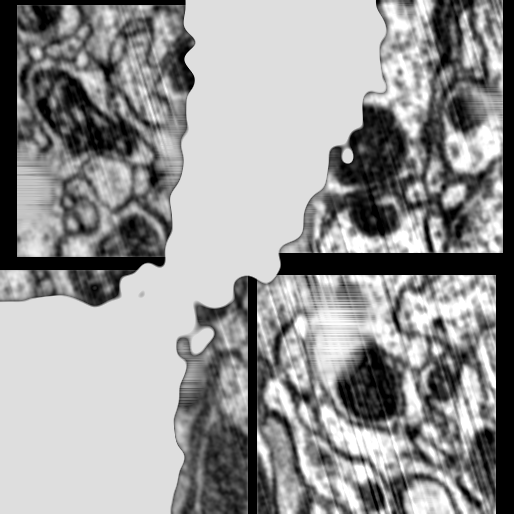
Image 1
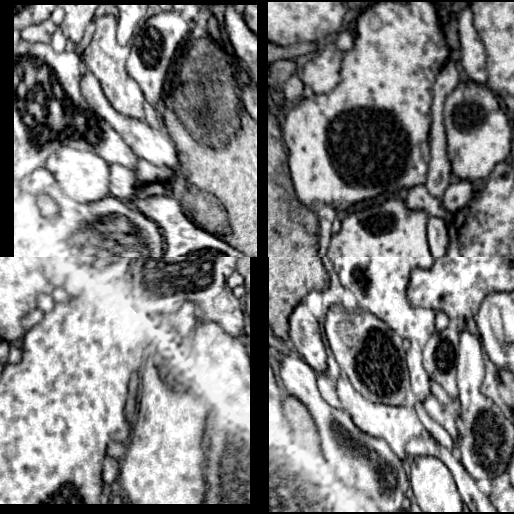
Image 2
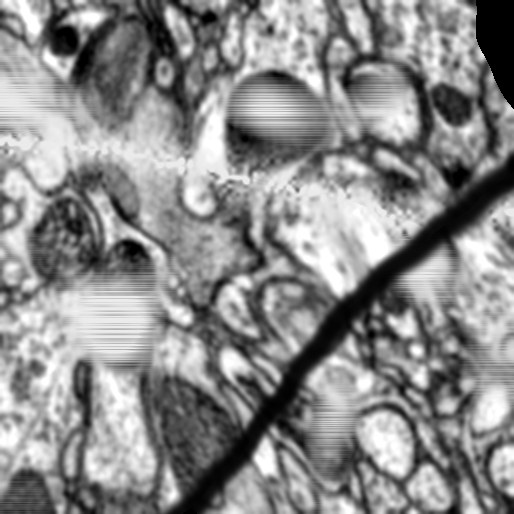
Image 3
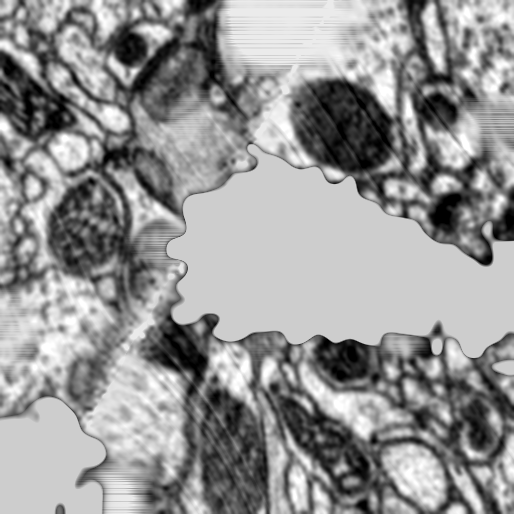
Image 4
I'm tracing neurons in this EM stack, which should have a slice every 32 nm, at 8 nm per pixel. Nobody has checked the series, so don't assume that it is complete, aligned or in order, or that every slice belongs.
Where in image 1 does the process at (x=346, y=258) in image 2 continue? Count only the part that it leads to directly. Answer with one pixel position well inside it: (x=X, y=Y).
(x=369, y=247)

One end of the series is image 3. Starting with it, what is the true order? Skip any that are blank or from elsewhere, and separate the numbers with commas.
3, 4, 2, 1

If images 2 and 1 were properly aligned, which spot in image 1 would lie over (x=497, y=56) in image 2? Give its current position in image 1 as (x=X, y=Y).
(x=494, y=54)

